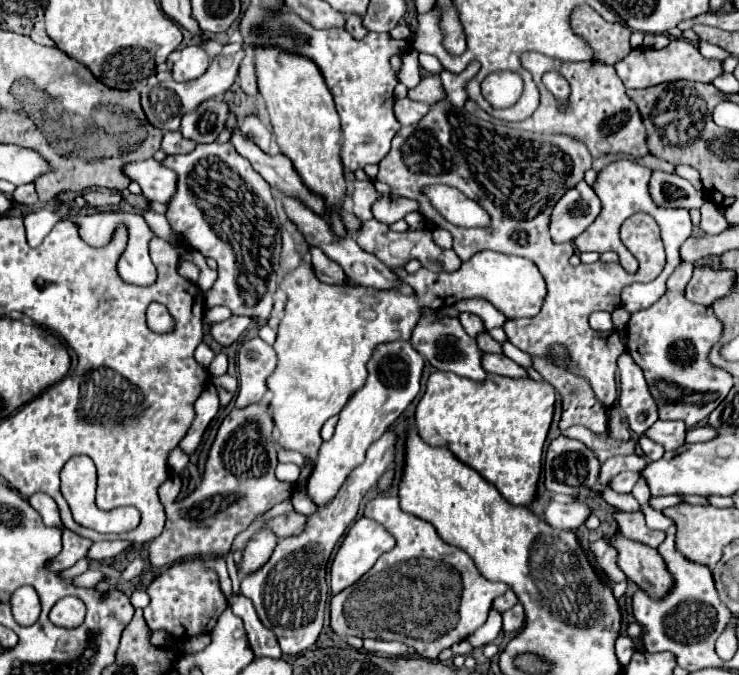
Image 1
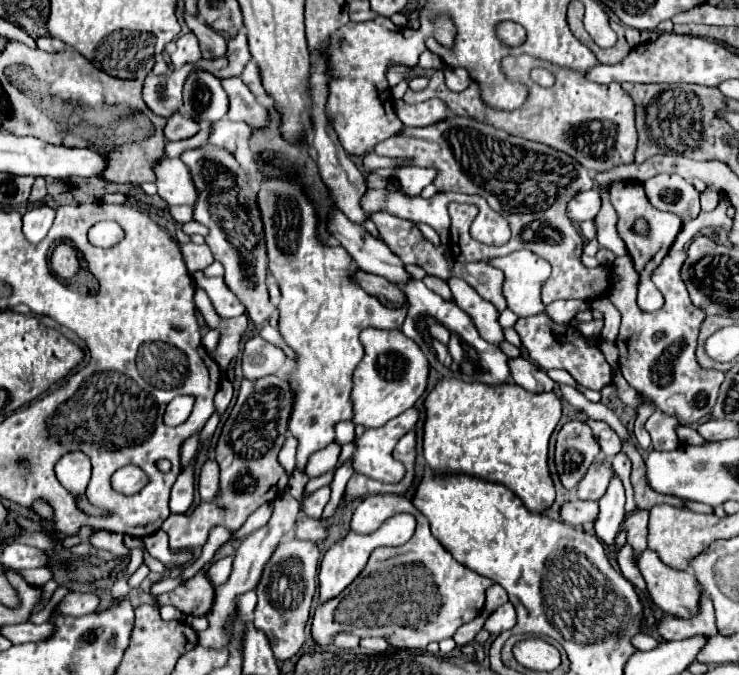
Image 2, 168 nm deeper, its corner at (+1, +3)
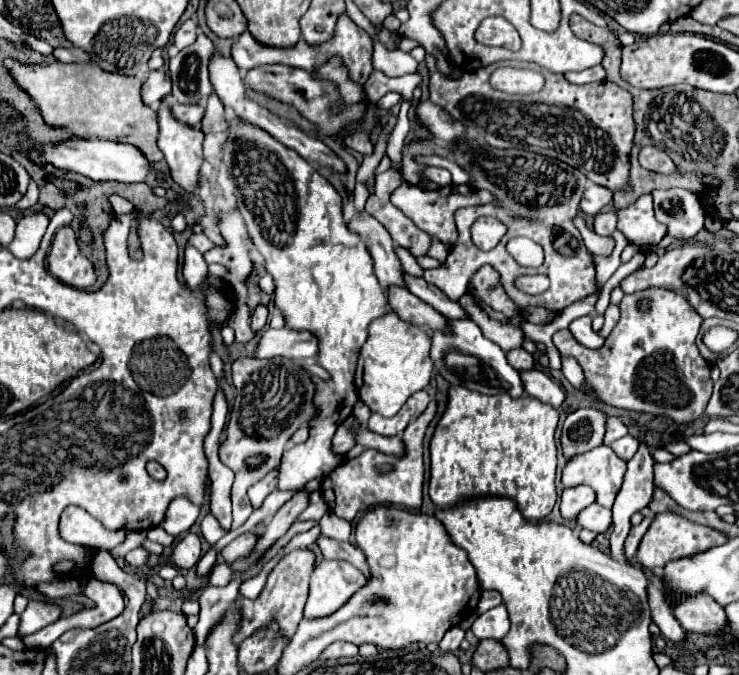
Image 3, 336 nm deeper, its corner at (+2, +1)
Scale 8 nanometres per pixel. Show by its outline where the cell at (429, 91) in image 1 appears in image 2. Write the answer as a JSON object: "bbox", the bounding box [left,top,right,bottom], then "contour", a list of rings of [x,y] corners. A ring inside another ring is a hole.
{"bbox":[404,57,636,173],"contour":[[[506,57],[502,61],[504,75],[512,81],[524,81],[528,87],[528,99],[522,107],[514,111],[498,111],[490,109],[482,97],[480,97],[480,87],[476,81],[470,83],[468,89],[462,93],[450,91],[444,83],[444,71],[436,69],[430,77],[430,83],[424,91],[406,91],[404,101],[406,103],[420,103],[432,97],[438,97],[446,101],[448,109],[454,115],[468,117],[486,125],[492,125],[496,129],[506,131],[508,135],[524,137],[530,141],[544,143],[556,151],[564,151],[570,157],[574,157],[580,165],[584,165],[592,173],[608,171],[612,167],[618,167],[622,163],[632,163],[634,161],[634,151],[636,151],[636,127],[634,127],[634,103],[632,97],[618,85],[600,85],[584,79],[584,73],[572,73],[570,69],[558,69],[556,65],[550,65],[548,61],[538,61],[536,57]],[[534,67],[544,67],[548,69],[556,83],[552,87],[540,87],[530,79],[530,71]]]}

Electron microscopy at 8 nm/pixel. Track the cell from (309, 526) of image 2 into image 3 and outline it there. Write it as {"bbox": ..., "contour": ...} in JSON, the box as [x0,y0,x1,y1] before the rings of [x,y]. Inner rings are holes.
{"bbox":[317,535,369,577],"contour":[[[325,535],[317,537],[317,545],[319,545],[325,559],[345,559],[345,561],[353,563],[359,571],[363,571],[369,577],[367,561],[365,561],[365,555],[359,551],[359,547],[355,547],[355,545],[347,543],[347,541],[335,541],[335,539],[325,537]]]}

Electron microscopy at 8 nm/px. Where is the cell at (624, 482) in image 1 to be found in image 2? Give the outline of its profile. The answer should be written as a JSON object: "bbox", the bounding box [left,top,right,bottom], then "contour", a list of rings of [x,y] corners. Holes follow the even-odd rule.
{"bbox":[612,451,632,501],"contour":[[[620,451],[618,455],[612,457],[612,465],[614,465],[614,471],[618,473],[618,477],[622,479],[624,487],[626,487],[628,501],[630,501],[630,497],[632,497],[632,485],[630,485],[630,459],[626,457],[624,451]]]}

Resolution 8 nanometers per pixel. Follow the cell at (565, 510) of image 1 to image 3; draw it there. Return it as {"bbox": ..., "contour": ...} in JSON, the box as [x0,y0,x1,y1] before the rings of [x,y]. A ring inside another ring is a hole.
{"bbox":[577,503,611,533],"contour":[[[593,503],[577,515],[577,523],[585,529],[595,531],[595,533],[605,533],[611,525],[611,511],[597,505],[597,503]]]}

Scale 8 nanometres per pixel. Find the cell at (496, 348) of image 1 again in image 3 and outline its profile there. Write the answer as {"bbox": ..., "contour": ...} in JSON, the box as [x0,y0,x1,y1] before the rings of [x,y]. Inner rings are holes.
{"bbox":[507,349,535,371],"contour":[[[511,349],[511,351],[507,351],[507,361],[509,361],[517,371],[533,369],[533,367],[535,367],[533,355],[527,353],[525,349]]]}

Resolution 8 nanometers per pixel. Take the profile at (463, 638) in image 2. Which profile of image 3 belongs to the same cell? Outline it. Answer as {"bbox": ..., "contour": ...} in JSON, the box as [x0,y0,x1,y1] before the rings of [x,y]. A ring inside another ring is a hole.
{"bbox":[439,627,465,653],"contour":[[[453,627],[453,629],[449,629],[449,631],[445,633],[445,637],[441,639],[439,649],[445,651],[445,653],[455,651],[455,649],[459,649],[459,643],[461,643],[463,639],[465,639],[465,629],[461,629],[461,627]]]}

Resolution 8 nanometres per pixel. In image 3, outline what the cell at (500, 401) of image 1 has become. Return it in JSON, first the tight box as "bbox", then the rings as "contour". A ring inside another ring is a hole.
{"bbox":[429,387,559,521],"contour":[[[451,387],[447,391],[447,409],[439,419],[435,433],[431,437],[431,479],[429,497],[431,501],[445,509],[455,503],[481,495],[509,497],[519,503],[519,511],[529,521],[545,519],[557,499],[555,491],[555,467],[557,467],[557,447],[555,429],[559,421],[559,411],[541,403],[529,395],[513,399],[511,395],[481,395],[465,387]]]}

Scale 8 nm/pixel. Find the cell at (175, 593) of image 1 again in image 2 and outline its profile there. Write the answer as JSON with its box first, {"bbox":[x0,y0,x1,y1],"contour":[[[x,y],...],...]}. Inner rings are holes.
{"bbox":[156,573,214,615],"contour":[[[196,573],[186,585],[176,587],[156,599],[156,605],[174,605],[184,615],[206,615],[212,609],[214,587],[204,573]]]}

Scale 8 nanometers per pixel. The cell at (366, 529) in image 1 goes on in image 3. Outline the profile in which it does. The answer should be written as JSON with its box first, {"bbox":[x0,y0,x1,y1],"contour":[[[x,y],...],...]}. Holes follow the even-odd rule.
{"bbox":[305,559,365,617],"contour":[[[323,559],[321,563],[317,563],[311,575],[305,617],[331,615],[363,583],[365,579],[361,579],[361,571],[357,571],[357,567],[353,567],[351,563],[337,559]]]}

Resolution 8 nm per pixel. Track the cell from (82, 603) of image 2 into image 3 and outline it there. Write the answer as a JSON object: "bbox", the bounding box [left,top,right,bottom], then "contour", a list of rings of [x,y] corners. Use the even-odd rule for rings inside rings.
{"bbox":[19,601,63,635],"contour":[[[29,601],[27,609],[21,613],[21,625],[19,625],[19,635],[29,635],[35,633],[53,621],[61,617],[63,609],[55,603],[49,601]]]}

